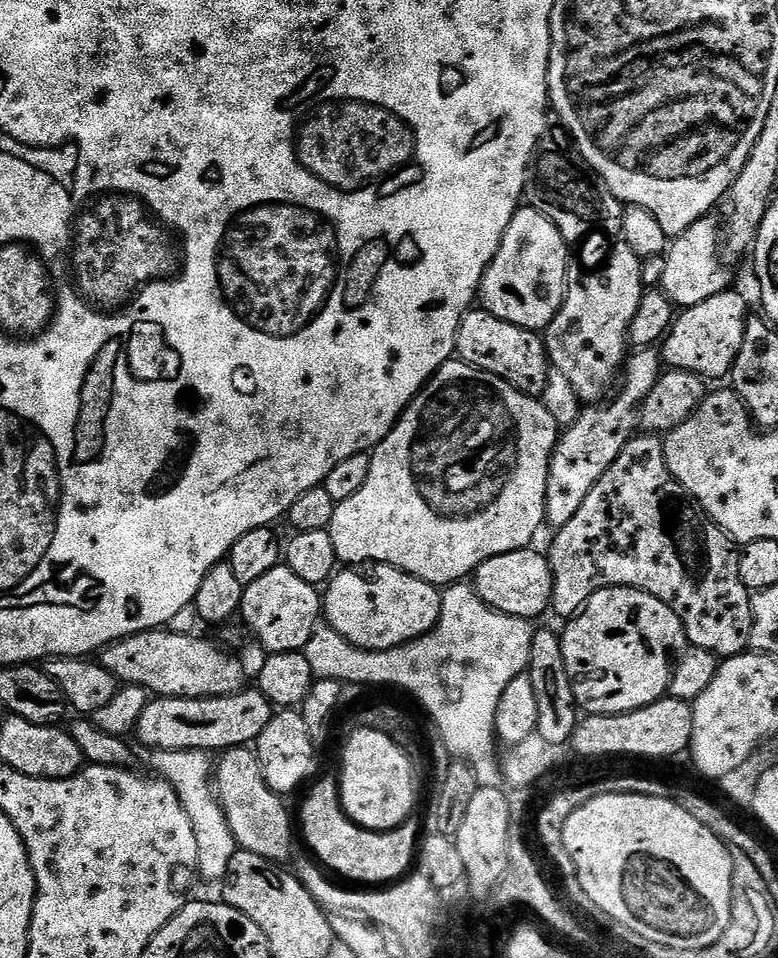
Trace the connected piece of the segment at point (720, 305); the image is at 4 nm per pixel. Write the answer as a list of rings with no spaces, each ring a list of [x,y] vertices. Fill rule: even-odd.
[[[729,290],[698,302],[698,306],[683,309],[673,319],[667,336],[662,341],[662,360],[669,369],[686,370],[698,374],[705,381],[720,380],[729,375],[742,350],[742,338],[748,325],[750,313],[748,304],[736,293]]]

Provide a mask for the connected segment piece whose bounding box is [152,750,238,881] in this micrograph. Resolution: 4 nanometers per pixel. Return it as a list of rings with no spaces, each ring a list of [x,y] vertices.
[[[198,750],[157,751],[153,756],[156,756],[152,760],[153,766],[157,768],[155,771],[176,789],[186,814],[190,814],[190,822],[194,826],[194,838],[198,841],[196,868],[199,875],[207,881],[223,881],[224,875],[230,870],[230,858],[234,858],[238,845],[214,787],[213,757]]]

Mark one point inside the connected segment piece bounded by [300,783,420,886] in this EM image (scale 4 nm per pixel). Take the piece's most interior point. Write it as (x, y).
(357, 853)

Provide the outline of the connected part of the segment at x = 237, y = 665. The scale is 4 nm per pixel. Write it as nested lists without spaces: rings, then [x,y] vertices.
[[[172,630],[133,632],[103,649],[99,653],[98,662],[103,668],[110,670],[110,674],[114,674],[121,685],[141,684],[156,698],[210,698],[245,691],[244,664],[238,657],[231,656],[226,649],[219,648],[200,636],[168,631]]]

